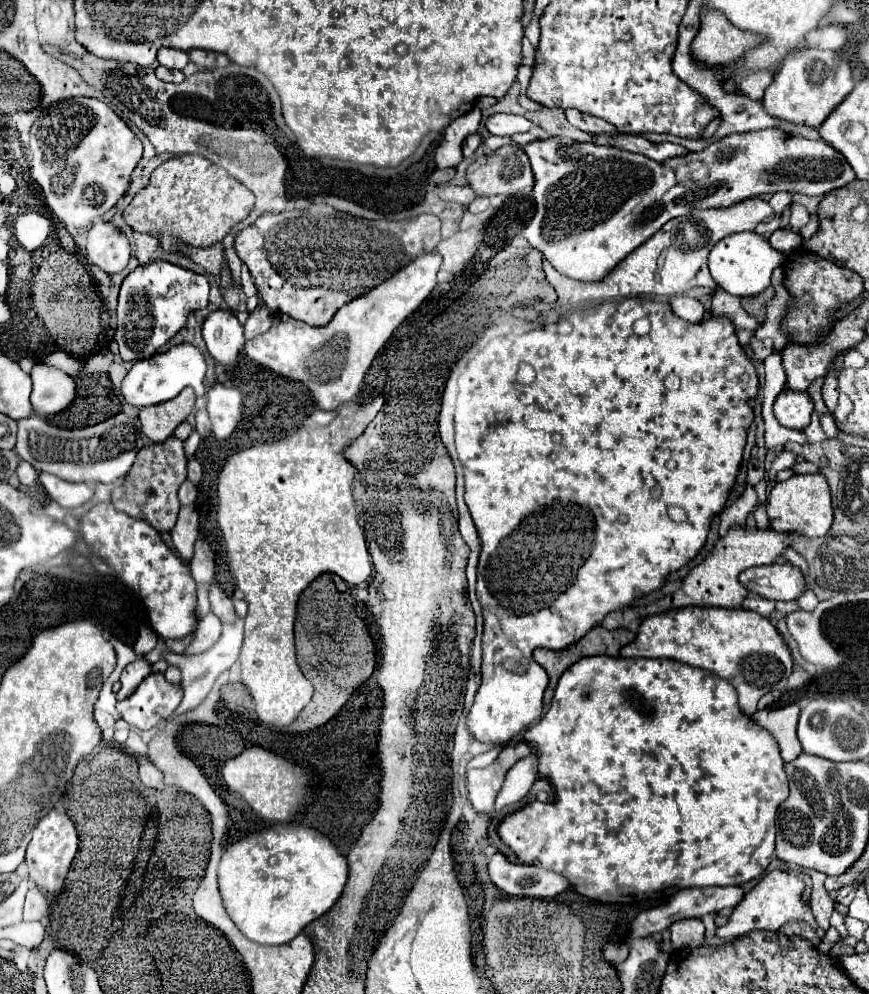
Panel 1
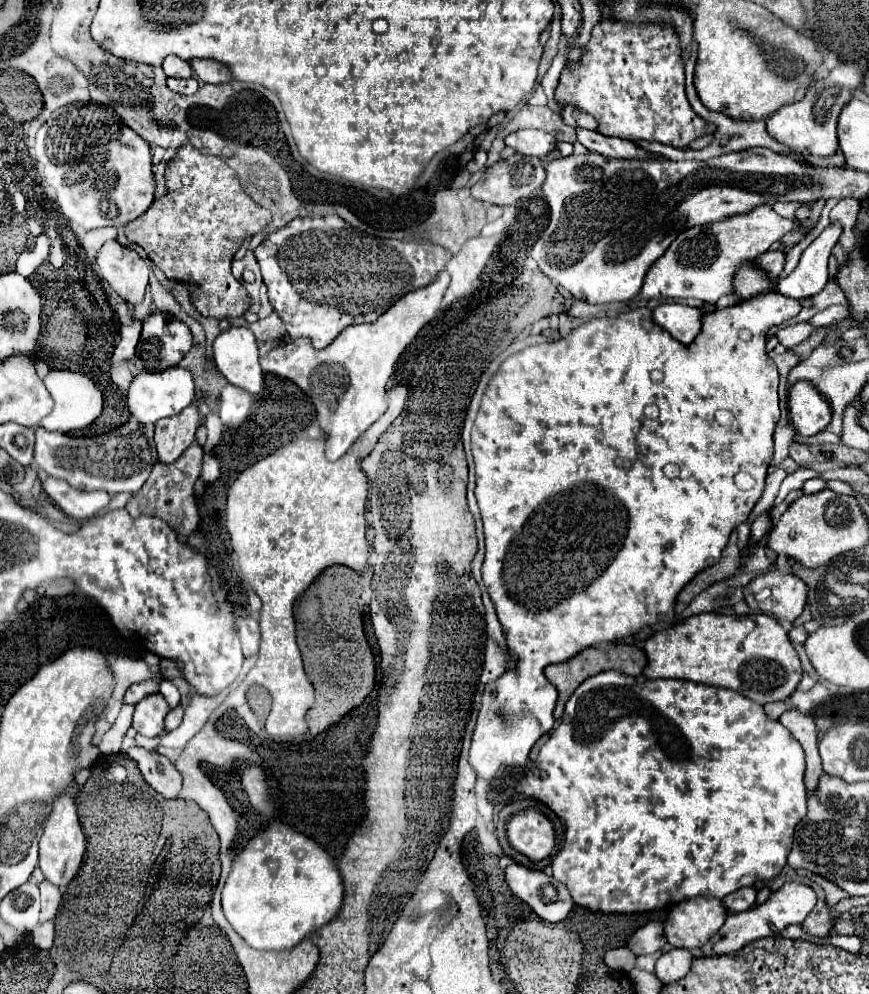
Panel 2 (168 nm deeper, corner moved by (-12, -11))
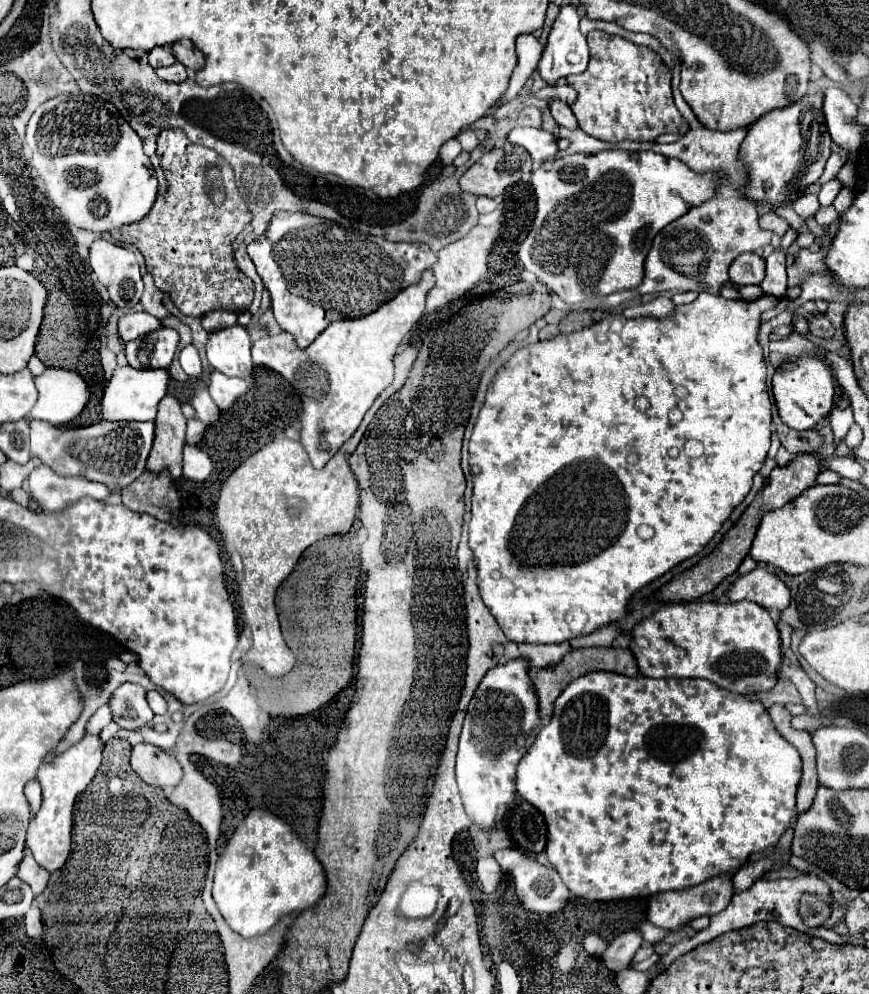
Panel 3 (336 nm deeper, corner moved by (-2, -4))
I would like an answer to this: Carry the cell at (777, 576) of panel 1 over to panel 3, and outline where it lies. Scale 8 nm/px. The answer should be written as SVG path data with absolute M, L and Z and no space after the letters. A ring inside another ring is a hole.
M757 566L753 572L739 576L725 592L725 596L731 602L739 600L751 600L759 606L767 608L771 618L777 620L779 612L783 612L789 606L789 588L771 574L765 566Z

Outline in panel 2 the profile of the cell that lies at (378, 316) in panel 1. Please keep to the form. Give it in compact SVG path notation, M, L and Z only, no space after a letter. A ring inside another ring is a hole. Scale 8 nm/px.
M441 271L431 285L403 295L403 299L389 307L375 323L349 325L325 349L311 347L311 339L289 339L289 335L259 345L260 366L263 371L291 379L309 397L313 395L311 401L315 405L316 419L327 439L327 459L335 461L345 455L345 451L357 441L357 437L365 429L369 429L369 425L375 423L375 419L383 413L385 389L393 367L405 347L415 339L415 335L437 315L443 295L449 287L449 279L449 273Z

